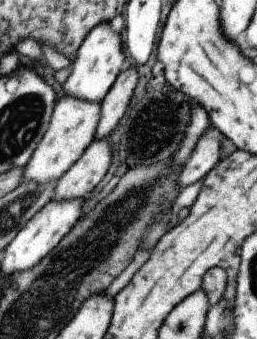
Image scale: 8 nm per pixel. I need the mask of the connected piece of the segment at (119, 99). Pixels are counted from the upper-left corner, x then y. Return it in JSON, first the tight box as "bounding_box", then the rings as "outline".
{"bounding_box":[92,65,136,140],"outline":[[[133,65],[116,76],[115,82],[100,102],[100,117],[92,136],[94,140],[108,138],[110,132],[116,128],[132,98],[136,80],[136,66]]]}

